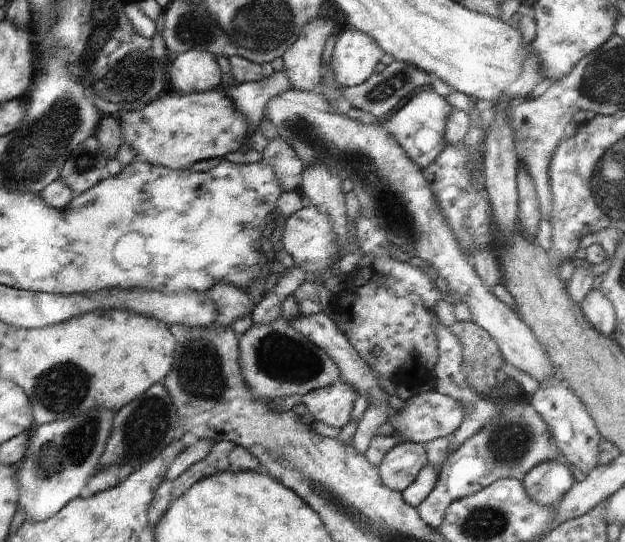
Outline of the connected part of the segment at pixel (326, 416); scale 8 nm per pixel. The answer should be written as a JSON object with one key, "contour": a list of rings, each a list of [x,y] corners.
{"contour":[[[339,380],[330,387],[306,393],[302,396],[302,403],[315,421],[334,429],[342,429],[350,421],[358,398],[358,393],[350,385]]]}

